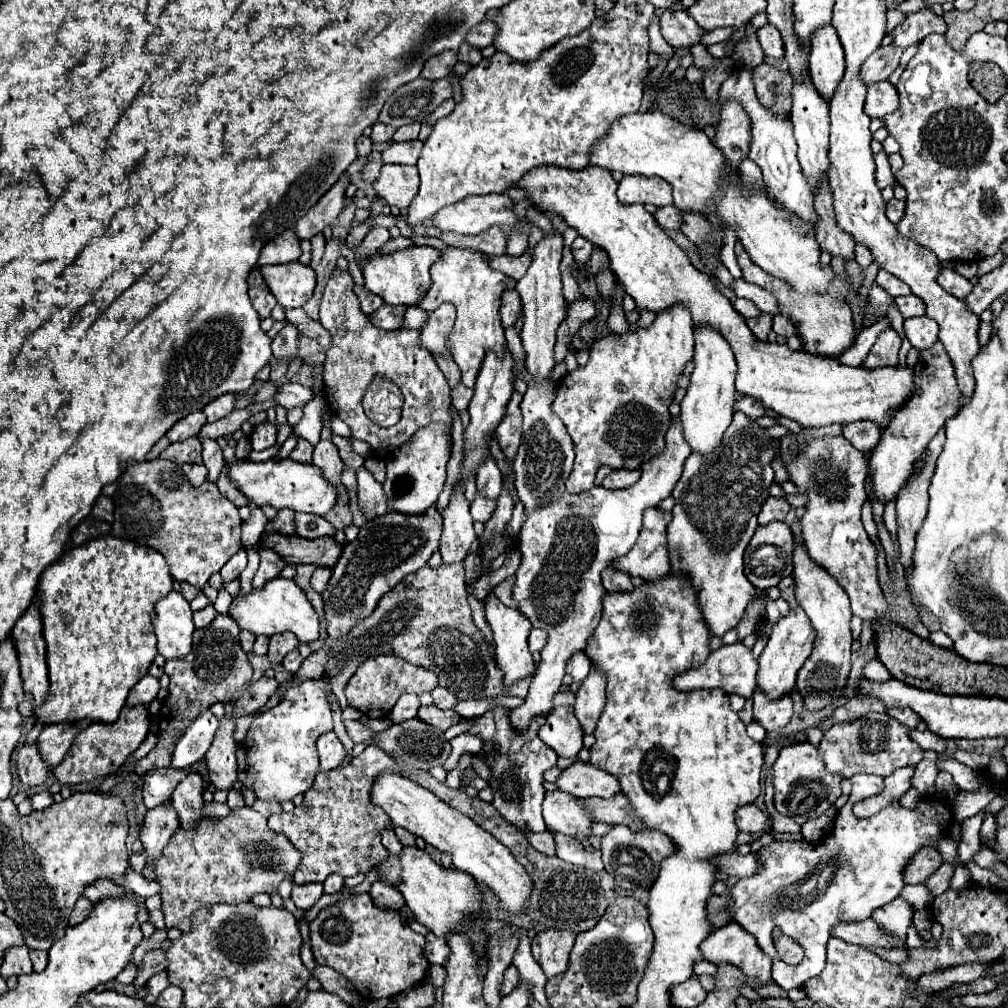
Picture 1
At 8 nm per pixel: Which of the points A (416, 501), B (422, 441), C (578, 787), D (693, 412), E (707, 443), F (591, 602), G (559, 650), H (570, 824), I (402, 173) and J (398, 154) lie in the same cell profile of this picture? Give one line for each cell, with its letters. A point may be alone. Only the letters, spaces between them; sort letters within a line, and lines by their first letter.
A B
C
D E
F G
H
I
J

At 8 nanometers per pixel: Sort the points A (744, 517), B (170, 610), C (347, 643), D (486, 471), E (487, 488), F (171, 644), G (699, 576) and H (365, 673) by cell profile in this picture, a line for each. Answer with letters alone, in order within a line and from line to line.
A G
B F
C
D E
H

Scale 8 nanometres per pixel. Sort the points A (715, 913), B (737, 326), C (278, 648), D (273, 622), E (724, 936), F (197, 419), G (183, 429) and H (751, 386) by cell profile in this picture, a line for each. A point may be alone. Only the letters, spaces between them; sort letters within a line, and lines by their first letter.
A
B H
C
D
E
F G

